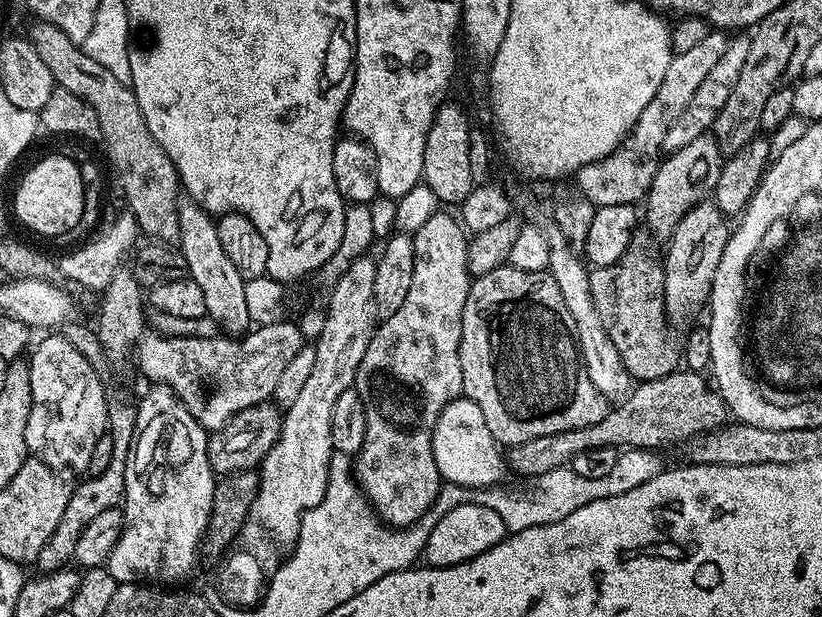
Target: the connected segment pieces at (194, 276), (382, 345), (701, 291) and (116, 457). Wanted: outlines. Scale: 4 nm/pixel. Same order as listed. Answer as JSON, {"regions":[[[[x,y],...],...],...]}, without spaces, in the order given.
{"regions":[[[[191,202],[181,203],[178,210],[178,226],[180,253],[188,263],[187,279],[193,280],[202,289],[202,298],[206,298],[206,310],[220,324],[221,329],[228,334],[244,334],[249,331],[252,319],[246,310],[246,286],[242,274],[218,238],[216,220],[206,210],[202,210]]],[[[437,210],[425,224],[422,225],[412,236],[414,242],[414,279],[410,282],[410,290],[406,293],[406,298],[390,318],[380,320],[376,333],[370,338],[370,346],[366,346],[366,354],[362,357],[362,366],[358,366],[356,383],[354,385],[356,393],[362,398],[362,406],[366,408],[366,438],[362,442],[362,450],[354,457],[354,479],[360,486],[361,492],[368,497],[369,504],[376,509],[377,516],[385,524],[394,528],[408,528],[410,525],[422,518],[437,503],[442,487],[440,471],[434,462],[434,450],[432,449],[432,435],[434,426],[438,422],[438,414],[452,400],[461,399],[464,391],[462,382],[462,362],[460,361],[460,339],[462,338],[462,310],[466,306],[468,291],[472,289],[473,277],[468,270],[468,246],[469,237],[466,229],[455,215],[452,216],[448,210]]],[[[703,200],[694,206],[674,226],[674,234],[666,242],[668,253],[663,253],[664,266],[664,313],[668,316],[669,325],[691,325],[700,311],[705,311],[712,294],[714,274],[718,270],[718,262],[722,262],[722,254],[728,245],[730,220],[711,200]]],[[[109,387],[106,392],[108,402],[108,430],[107,433],[113,438],[113,458],[110,466],[102,470],[100,476],[89,475],[88,480],[84,480],[79,485],[73,487],[70,494],[70,502],[66,502],[66,511],[62,514],[62,522],[50,534],[46,546],[42,546],[42,554],[34,561],[35,567],[41,573],[56,572],[65,567],[72,560],[74,546],[78,546],[78,538],[102,510],[110,510],[117,507],[124,499],[124,487],[126,486],[126,466],[132,450],[132,442],[136,439],[136,405],[137,401],[132,400],[132,396],[124,388]]]]}

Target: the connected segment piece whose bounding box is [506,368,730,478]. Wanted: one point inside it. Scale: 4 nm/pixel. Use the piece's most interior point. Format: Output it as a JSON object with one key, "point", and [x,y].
{"point":[657,412]}

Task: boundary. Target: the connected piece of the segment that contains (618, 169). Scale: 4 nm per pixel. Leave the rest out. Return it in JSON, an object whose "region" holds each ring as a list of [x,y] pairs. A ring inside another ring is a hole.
{"region":[[[710,30],[698,45],[683,54],[674,54],[666,68],[665,77],[649,105],[644,106],[639,122],[624,139],[624,143],[612,151],[606,158],[587,164],[576,173],[577,191],[592,205],[606,206],[635,205],[648,194],[657,166],[662,159],[666,133],[670,126],[681,116],[694,96],[695,91],[706,80],[711,69],[728,49],[729,37],[722,30]]]}

